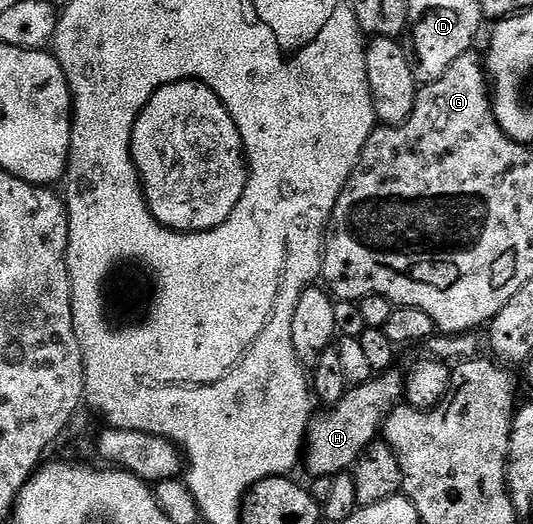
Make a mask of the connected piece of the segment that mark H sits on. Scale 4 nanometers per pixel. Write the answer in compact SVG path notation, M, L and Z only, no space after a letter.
M395 368L389 372L379 373L365 382L347 390L339 402L313 419L306 432L304 447L304 466L314 478L330 477L347 473L358 458L368 448L368 444L379 437L386 417L404 398L404 374Z

